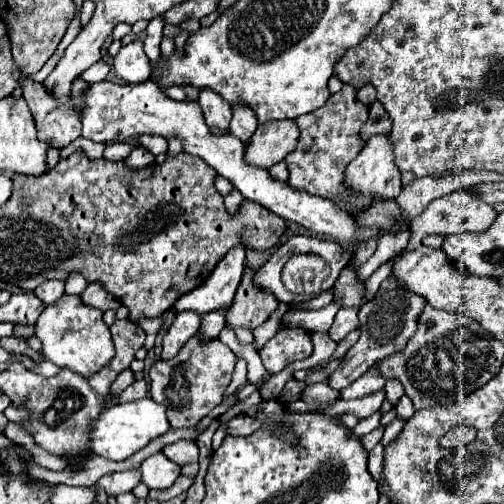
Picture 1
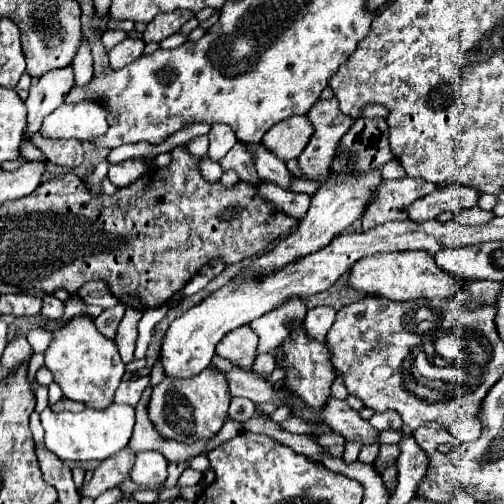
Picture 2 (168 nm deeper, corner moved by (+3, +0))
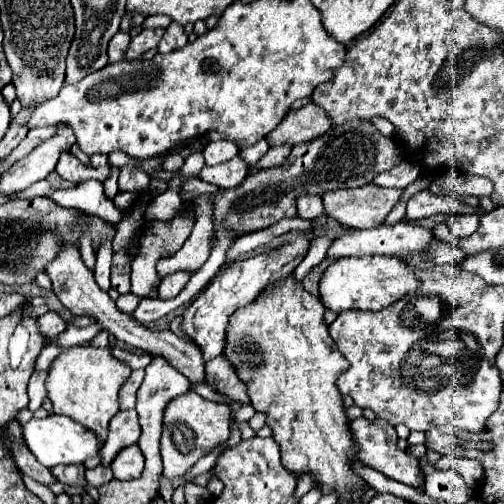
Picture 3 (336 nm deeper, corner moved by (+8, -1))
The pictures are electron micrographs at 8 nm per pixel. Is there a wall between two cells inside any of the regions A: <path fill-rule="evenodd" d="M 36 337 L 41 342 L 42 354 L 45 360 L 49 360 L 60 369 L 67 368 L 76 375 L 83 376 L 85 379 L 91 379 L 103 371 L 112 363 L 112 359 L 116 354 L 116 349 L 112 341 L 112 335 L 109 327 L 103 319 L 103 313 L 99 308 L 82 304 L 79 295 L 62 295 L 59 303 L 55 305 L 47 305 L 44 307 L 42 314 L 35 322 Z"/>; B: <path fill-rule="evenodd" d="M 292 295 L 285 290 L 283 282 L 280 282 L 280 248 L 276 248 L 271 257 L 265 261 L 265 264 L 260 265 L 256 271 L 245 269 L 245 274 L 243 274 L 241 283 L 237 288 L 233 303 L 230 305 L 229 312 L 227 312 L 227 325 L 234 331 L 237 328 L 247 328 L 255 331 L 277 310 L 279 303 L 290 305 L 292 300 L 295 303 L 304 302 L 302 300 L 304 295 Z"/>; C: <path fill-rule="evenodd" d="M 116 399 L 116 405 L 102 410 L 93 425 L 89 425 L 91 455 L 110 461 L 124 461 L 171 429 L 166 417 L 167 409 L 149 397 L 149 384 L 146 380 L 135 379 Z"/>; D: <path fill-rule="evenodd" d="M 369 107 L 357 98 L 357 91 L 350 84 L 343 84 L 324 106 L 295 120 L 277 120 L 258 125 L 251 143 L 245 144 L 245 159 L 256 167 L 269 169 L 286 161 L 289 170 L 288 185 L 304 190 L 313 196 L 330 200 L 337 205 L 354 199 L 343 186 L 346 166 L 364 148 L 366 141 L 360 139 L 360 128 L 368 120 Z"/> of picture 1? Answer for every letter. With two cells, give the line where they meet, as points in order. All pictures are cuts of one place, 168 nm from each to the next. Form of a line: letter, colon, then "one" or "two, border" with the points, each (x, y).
A: one
B: two, border (254, 270), (249, 278), (252, 286), (255, 289), (272, 294), (279, 302)
C: two, border (148, 396), (132, 400), (117, 403)
D: two, border (295, 120), (299, 130), (297, 144), (285, 160)

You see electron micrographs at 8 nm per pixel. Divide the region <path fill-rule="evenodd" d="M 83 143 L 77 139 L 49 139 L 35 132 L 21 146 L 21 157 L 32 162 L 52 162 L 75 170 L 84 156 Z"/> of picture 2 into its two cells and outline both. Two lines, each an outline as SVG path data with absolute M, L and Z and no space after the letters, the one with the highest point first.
M35 132L30 136L33 145L44 152L44 156L49 162L59 164L75 170L78 167L84 156L83 143L77 139L49 139L42 137L41 132Z
M27 139L26 142L23 143L21 146L21 157L28 161L32 162L43 162L47 163L48 159L44 156L44 152L42 150L39 150L37 146L33 145L33 142L31 142L31 139Z

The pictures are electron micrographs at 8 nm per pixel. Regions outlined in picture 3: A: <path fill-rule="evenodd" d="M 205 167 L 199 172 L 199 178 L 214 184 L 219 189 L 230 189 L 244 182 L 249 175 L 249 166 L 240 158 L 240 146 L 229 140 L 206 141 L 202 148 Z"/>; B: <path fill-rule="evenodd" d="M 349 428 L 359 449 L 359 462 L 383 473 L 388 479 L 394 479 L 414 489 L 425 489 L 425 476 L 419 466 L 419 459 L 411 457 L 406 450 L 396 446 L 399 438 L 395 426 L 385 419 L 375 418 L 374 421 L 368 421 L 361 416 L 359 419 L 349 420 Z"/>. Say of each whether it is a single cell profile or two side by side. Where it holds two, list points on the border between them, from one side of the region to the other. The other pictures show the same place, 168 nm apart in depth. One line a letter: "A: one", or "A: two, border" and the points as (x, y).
A: two, border (238, 155), (236, 154), (224, 162), (205, 166)
B: one

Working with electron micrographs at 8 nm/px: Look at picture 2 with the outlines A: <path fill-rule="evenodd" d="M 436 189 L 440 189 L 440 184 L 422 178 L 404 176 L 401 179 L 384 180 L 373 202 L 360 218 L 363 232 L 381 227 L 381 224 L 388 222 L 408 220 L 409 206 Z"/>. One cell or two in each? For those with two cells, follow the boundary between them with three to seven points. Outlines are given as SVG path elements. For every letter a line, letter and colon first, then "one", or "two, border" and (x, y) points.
A: one

